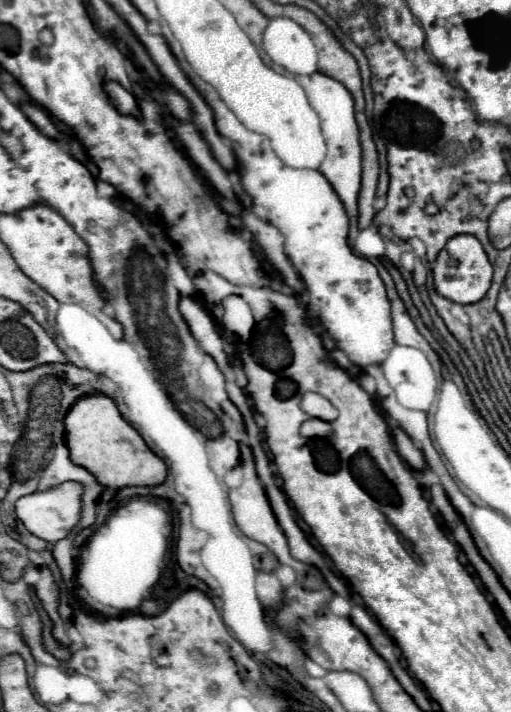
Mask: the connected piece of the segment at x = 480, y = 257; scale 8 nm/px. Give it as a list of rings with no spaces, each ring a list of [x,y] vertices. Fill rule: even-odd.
[[[459,234],[453,236],[445,248],[439,252],[437,260],[433,262],[433,278],[435,278],[435,290],[457,302],[457,304],[473,304],[479,302],[481,298],[485,298],[489,286],[491,286],[491,278],[493,278],[493,266],[481,246],[481,242],[475,236],[469,234]]]

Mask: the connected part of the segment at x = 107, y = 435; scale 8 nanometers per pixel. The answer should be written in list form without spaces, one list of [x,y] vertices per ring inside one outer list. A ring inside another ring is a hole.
[[[105,394],[81,396],[65,418],[65,440],[71,450],[71,460],[97,476],[99,484],[109,488],[125,486],[155,486],[167,476],[165,462],[149,450],[139,432],[125,422],[113,398]]]

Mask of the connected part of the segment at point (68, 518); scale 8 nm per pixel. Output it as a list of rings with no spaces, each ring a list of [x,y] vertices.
[[[67,480],[55,488],[47,488],[43,492],[33,492],[17,500],[17,516],[25,524],[25,528],[35,534],[41,540],[47,542],[59,542],[65,538],[81,520],[81,496],[83,496],[83,486],[79,482]]]

